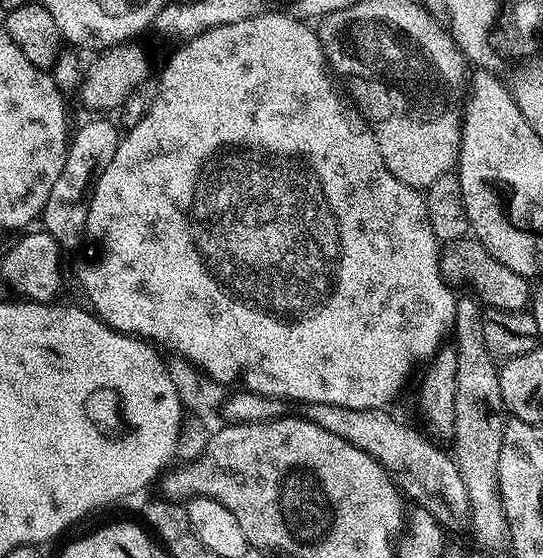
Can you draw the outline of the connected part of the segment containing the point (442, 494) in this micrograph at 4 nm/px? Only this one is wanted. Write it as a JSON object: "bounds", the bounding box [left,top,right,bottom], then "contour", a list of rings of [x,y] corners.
{"bounds":[300,402,469,529],"contour":[[[316,402],[303,403],[300,414],[308,422],[320,426],[320,430],[328,430],[328,434],[352,442],[356,450],[364,450],[364,454],[386,469],[399,489],[407,497],[410,495],[415,505],[426,508],[443,529],[458,528],[469,521],[468,490],[464,490],[464,481],[460,479],[453,455],[446,453],[445,456],[429,435],[421,436],[412,425],[397,420],[390,410],[385,407],[354,410],[348,406],[332,406],[332,402]]]}

